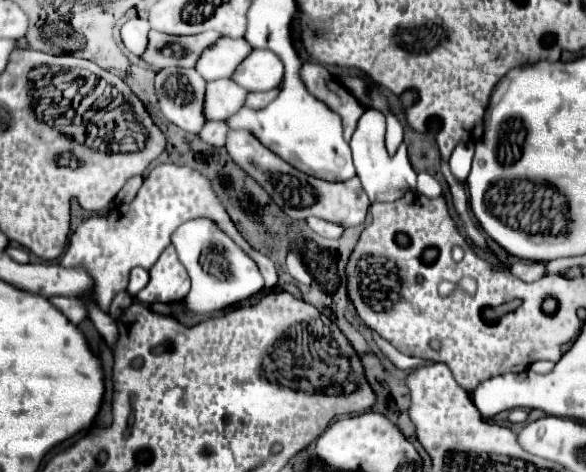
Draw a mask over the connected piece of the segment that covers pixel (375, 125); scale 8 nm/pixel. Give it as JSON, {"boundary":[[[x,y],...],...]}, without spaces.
{"boundary":[[[367,109],[353,133],[351,139],[351,151],[353,151],[353,163],[357,169],[357,177],[363,183],[365,193],[369,195],[371,203],[379,201],[395,201],[407,191],[415,191],[417,185],[417,174],[414,171],[408,157],[407,146],[403,142],[397,152],[390,156],[385,146],[386,121],[384,115],[374,109]]]}

